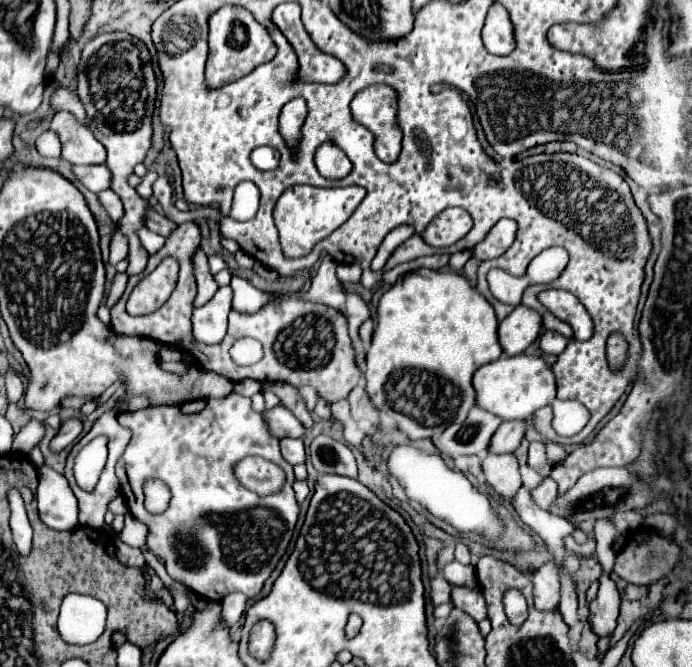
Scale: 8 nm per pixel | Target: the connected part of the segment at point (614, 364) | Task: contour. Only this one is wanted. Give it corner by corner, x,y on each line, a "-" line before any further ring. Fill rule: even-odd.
613,332
607,340
607,362
613,372
623,370
627,360
627,342
621,332

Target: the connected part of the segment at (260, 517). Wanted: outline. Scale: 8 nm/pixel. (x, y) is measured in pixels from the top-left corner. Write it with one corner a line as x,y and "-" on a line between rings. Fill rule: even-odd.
233,392
221,400
211,398
193,400
181,406
161,406
159,412
139,410
137,414
119,414
119,422
133,430
133,438
123,454
123,466
119,470
121,492
127,500
129,512
139,522
145,522
149,530
147,548
165,562
167,574
211,602
221,602
233,592
243,592
249,600
255,598
287,550
299,512
293,492
293,466
289,466
289,462
281,456
279,440
269,434
261,414
251,410
251,400
-
243,456
261,456
279,464
287,474
283,490
261,498
241,486
233,474
233,464
-
151,478
165,482
173,494
169,508
163,514
151,514
143,504
143,484

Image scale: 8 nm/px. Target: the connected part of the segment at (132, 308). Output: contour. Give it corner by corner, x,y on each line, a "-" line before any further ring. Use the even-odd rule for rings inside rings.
165,258
149,276
145,276
129,296
127,312
133,316
143,316
155,312
171,296
177,284
179,262
175,258

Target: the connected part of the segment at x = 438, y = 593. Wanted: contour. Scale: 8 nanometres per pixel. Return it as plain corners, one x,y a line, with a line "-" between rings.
433,578
431,580
431,602
433,602
433,606
449,602
451,600
449,590
453,590
453,588
445,578

